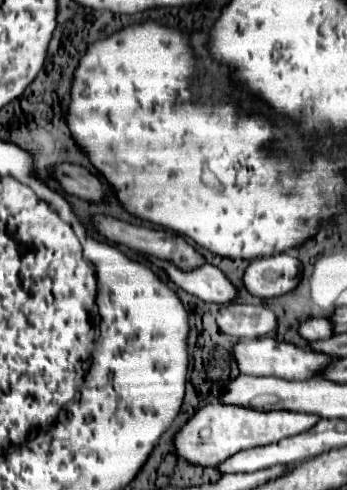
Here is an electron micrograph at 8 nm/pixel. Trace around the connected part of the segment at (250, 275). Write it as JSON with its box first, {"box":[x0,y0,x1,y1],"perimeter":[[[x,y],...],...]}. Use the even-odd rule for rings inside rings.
{"box":[243,254,301,300],"perimeter":[[[277,254],[273,258],[253,260],[243,274],[243,286],[251,296],[267,300],[291,292],[299,278],[301,262],[287,254]]]}

